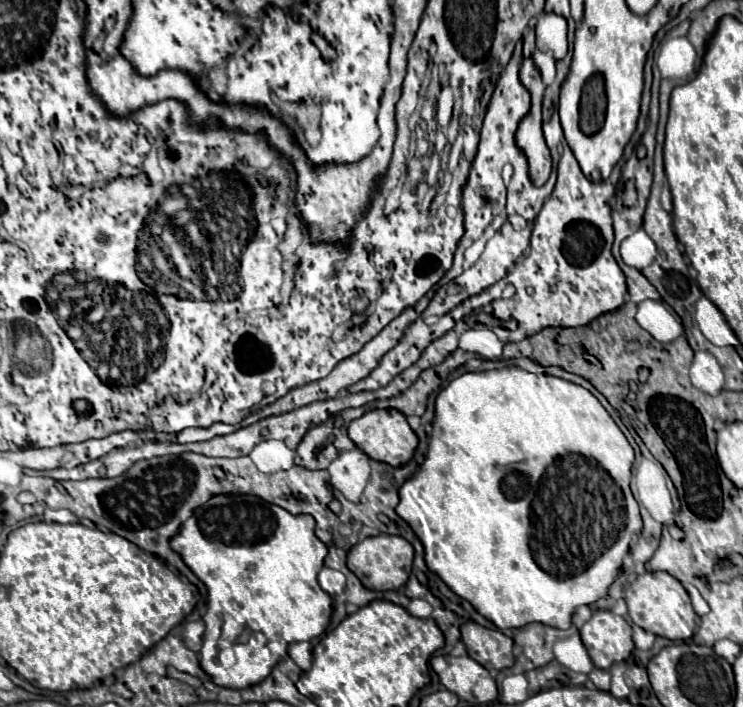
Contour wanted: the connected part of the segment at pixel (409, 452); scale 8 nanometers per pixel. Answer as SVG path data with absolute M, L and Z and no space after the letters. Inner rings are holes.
M374 409L364 413L360 419L354 419L348 425L348 437L356 443L358 449L362 449L370 459L388 463L392 467L400 467L404 463L410 461L410 457L414 455L414 449L418 445L418 437L416 433L410 429L410 425L406 423L406 417L402 413L398 413L396 409Z

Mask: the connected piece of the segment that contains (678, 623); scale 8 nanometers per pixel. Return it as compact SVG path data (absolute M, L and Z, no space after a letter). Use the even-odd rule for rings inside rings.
M646 571L644 575L634 577L624 593L626 593L628 615L634 625L672 641L686 641L692 637L698 615L694 613L690 605L690 597L678 579L670 577L664 571L658 571L658 573Z

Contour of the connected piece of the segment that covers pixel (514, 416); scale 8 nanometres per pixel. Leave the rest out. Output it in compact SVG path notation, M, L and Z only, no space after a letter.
M520 367L464 373L450 381L436 397L428 457L422 463L420 471L400 487L400 503L396 505L396 513L412 527L412 531L422 541L428 569L436 573L458 597L470 601L474 609L490 619L498 629L504 631L518 625L528 625L532 621L568 629L572 625L572 613L578 605L590 605L608 593L608 587L618 577L622 559L628 553L630 539L642 531L638 503L630 493L632 461L634 451L628 445L624 433L618 429L600 401L584 387L544 373L534 375Z

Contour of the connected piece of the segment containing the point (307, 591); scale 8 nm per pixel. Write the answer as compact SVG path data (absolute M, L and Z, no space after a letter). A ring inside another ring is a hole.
M214 495L210 497L204 505L196 507L192 517L186 519L182 525L180 525L180 531L170 537L170 547L182 557L182 561L194 571L194 575L206 585L208 589L208 611L206 615L202 617L204 621L204 637L202 637L202 649L200 649L200 667L202 671L212 679L212 683L220 685L220 687L228 687L228 689L246 689L246 687L252 687L260 681L264 681L272 667L280 661L280 657L286 655L286 649L290 643L296 643L296 641L310 641L314 637L320 637L326 627L328 627L328 621L330 621L330 613L332 613L332 597L320 589L318 585L318 571L322 569L324 565L324 557L328 553L326 545L314 535L314 517L310 515L292 515L288 513L286 509L278 507L278 505L272 505L272 503L266 503L258 497L246 497L246 495Z

